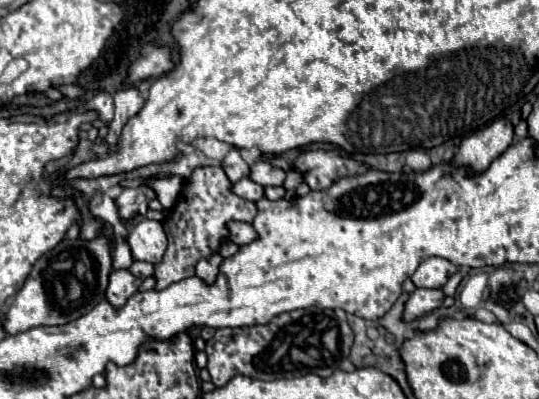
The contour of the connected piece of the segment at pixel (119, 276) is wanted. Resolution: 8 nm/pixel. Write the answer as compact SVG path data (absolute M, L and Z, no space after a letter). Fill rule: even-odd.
M125 269L113 271L109 277L109 287L107 287L105 297L113 307L121 307L133 293L137 293L139 285L141 285L141 279L133 277L129 271Z

